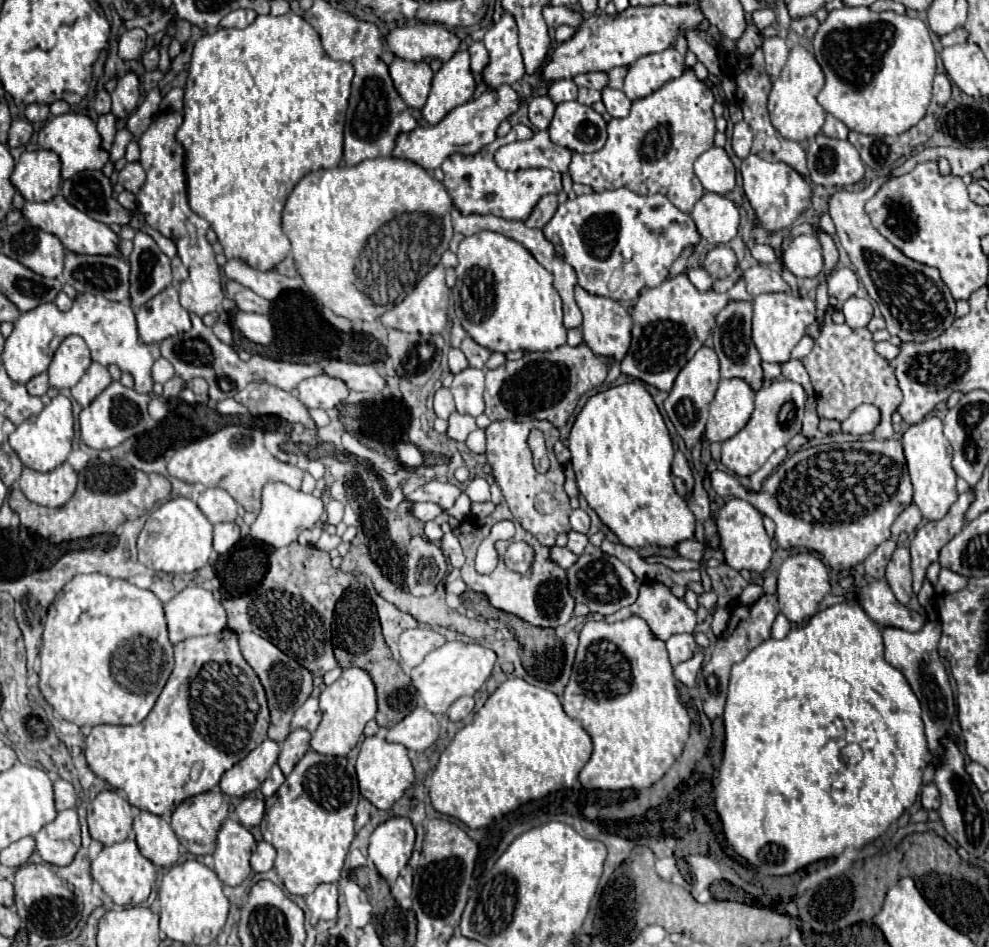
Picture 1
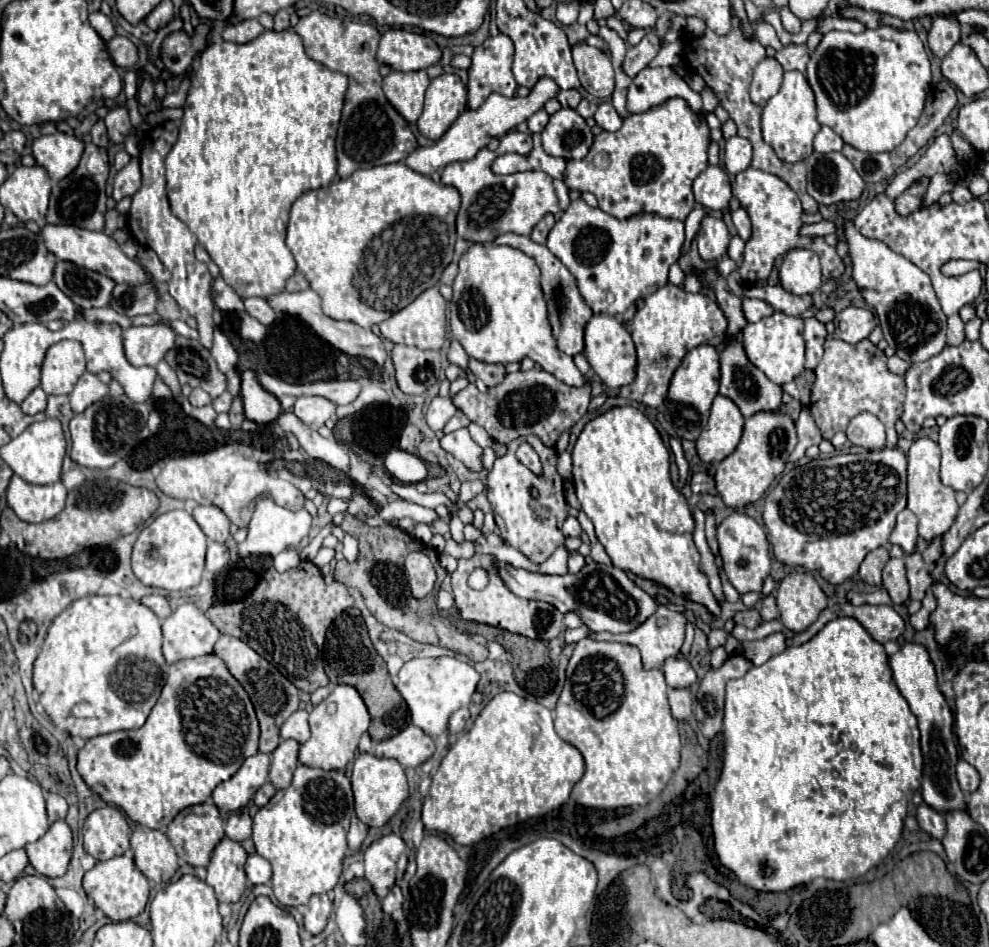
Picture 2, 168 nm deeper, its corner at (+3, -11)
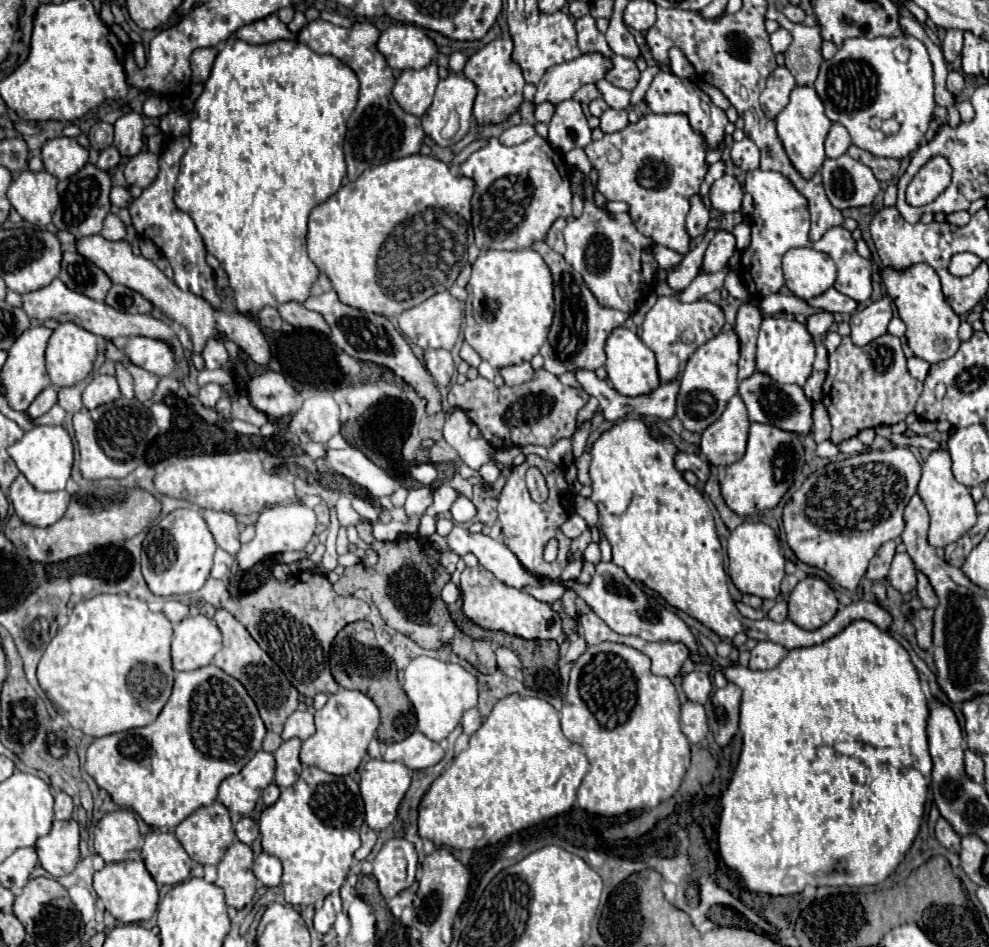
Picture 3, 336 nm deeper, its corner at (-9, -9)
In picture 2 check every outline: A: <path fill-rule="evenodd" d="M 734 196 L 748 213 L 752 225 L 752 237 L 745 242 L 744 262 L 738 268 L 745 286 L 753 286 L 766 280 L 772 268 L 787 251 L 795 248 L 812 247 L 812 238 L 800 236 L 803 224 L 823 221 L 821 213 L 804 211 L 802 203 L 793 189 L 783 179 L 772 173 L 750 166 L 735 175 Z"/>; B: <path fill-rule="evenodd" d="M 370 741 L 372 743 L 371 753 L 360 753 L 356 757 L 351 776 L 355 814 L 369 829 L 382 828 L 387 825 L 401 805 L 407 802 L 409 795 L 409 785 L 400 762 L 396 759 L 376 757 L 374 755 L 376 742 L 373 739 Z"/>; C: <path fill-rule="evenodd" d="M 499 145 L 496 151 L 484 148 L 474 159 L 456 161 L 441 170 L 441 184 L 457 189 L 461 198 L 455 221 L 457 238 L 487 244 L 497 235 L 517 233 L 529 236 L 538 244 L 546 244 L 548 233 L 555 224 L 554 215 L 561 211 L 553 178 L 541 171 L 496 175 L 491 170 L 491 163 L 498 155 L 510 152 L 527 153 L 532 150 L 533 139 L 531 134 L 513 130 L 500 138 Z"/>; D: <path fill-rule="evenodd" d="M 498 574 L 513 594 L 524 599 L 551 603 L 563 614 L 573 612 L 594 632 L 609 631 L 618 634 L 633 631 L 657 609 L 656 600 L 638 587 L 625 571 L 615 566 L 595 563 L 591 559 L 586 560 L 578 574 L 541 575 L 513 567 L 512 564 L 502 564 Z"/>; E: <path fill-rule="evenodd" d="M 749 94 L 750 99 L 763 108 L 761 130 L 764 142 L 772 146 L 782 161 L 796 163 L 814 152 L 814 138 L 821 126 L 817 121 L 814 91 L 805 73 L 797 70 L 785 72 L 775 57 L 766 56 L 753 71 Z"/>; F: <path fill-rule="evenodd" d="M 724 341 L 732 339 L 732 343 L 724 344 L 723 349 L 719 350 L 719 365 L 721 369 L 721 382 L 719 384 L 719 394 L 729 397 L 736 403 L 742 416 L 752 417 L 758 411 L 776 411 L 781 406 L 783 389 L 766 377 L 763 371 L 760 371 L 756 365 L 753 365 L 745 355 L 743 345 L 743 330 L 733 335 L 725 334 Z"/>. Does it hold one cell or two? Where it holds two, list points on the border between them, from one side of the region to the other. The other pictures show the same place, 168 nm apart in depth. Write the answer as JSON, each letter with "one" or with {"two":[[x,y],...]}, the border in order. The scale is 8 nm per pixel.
{"A":"one","B":"one","C":{"two":[[554,214],[548,212],[531,229],[529,236]]},"D":"one","E":{"two":[[784,71],[778,90],[763,107]]},"F":"one"}

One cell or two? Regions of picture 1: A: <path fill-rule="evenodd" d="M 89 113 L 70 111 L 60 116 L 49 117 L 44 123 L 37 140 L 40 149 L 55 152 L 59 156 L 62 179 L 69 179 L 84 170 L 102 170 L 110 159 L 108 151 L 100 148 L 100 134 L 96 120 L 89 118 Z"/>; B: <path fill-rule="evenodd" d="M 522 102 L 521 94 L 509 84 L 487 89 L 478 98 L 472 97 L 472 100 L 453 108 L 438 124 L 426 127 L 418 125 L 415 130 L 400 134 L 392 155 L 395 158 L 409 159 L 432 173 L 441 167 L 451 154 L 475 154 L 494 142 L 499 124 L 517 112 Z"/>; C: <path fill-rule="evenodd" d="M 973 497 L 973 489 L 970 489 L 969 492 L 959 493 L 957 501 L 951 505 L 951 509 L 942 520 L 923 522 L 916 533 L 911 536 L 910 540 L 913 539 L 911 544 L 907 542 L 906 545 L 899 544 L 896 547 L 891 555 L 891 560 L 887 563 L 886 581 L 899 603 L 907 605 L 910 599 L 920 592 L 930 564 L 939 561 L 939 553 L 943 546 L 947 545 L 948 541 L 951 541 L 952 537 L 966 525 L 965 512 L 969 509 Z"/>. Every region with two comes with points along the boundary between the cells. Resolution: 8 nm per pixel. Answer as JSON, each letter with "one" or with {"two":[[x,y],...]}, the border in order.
{"A":"one","B":"one","C":{"two":[[906,544],[910,558],[911,588],[915,593]]}}

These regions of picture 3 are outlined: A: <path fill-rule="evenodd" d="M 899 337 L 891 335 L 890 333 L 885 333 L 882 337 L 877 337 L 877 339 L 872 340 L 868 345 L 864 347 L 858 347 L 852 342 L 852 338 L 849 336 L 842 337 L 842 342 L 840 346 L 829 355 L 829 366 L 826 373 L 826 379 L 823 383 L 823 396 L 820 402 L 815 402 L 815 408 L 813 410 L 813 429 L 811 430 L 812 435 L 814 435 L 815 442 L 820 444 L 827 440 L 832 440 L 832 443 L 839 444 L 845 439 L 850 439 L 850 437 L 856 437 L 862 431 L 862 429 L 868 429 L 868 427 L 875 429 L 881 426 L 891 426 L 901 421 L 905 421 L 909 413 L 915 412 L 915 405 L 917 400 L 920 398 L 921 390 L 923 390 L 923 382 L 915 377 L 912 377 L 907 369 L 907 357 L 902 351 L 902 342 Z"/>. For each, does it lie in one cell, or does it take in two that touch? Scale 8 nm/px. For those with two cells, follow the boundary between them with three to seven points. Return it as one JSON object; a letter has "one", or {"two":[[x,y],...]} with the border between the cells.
{"A":{"two":[[821,399],[821,403],[829,416],[831,439]]}}

